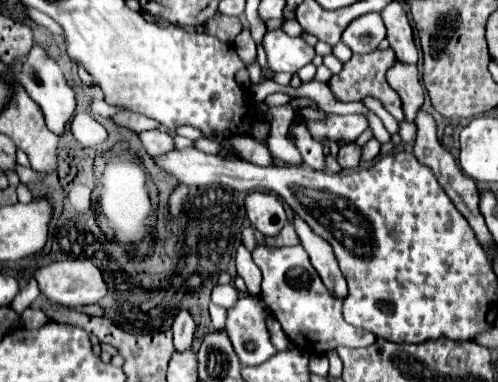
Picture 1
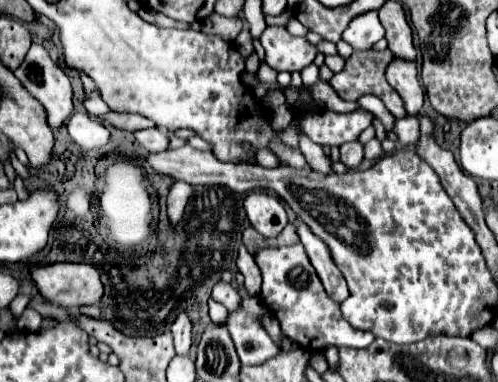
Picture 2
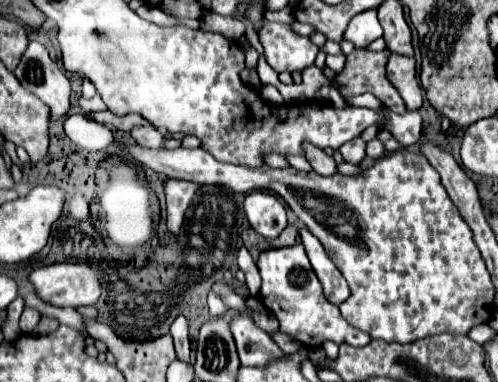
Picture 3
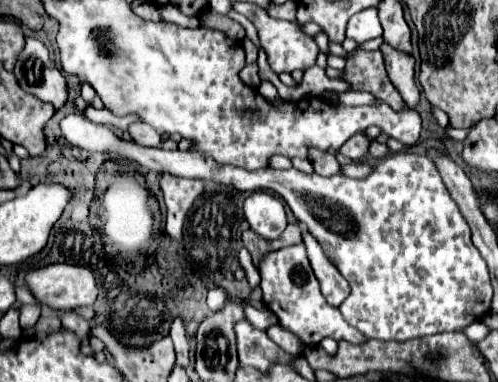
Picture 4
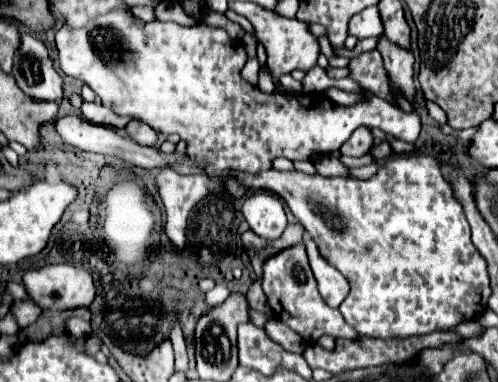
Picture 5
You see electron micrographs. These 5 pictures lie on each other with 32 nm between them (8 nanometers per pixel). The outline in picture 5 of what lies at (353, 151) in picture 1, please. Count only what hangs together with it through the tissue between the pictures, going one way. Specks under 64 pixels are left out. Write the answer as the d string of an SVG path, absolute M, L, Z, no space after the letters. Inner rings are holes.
M360 126L346 142L344 142L344 148L340 148L340 152L344 156L364 156L370 152L374 144L374 136L370 132L370 128L366 126Z

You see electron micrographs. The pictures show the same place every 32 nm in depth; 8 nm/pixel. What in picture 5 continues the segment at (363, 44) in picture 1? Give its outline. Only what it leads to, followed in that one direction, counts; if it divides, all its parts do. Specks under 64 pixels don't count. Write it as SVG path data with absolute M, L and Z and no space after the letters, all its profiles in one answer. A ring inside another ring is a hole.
M372 6L372 8L366 8L364 12L358 12L356 16L352 16L352 20L348 24L348 32L358 36L358 38L380 36L382 34L382 22L380 22L378 8Z

